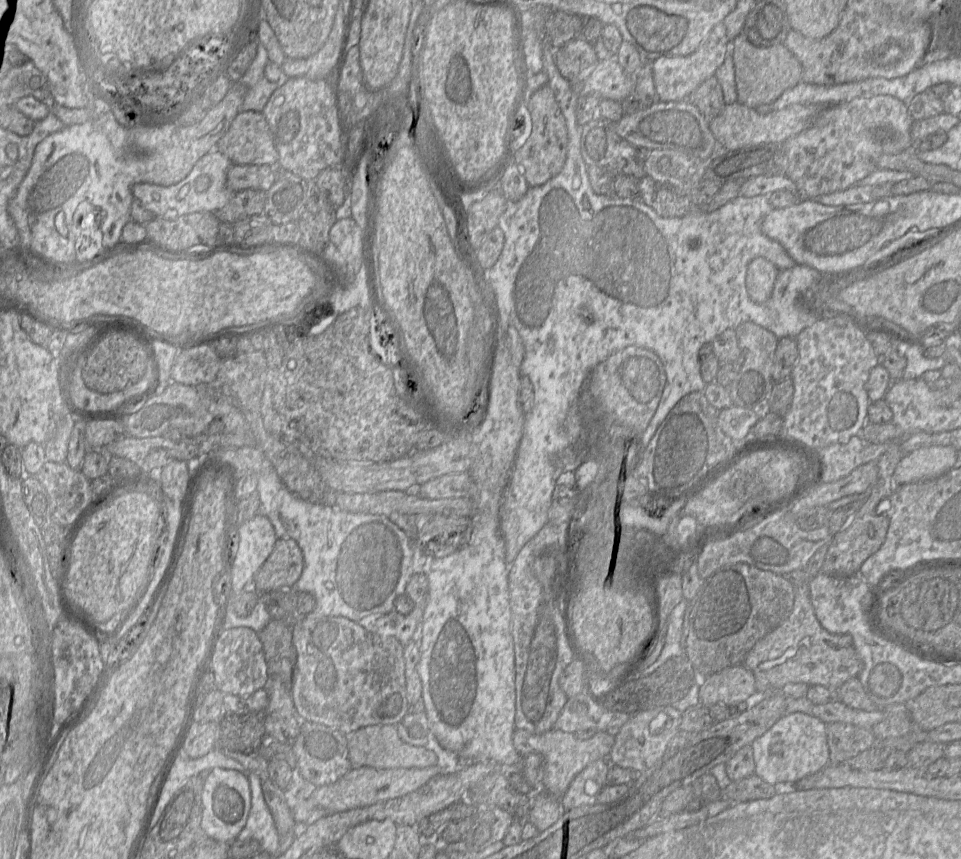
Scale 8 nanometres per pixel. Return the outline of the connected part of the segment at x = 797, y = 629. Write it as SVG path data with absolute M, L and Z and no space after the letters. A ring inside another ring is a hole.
M808 583L795 586L790 615L754 645L742 664L754 675L757 697L773 694L789 683L821 685L837 691L848 679L857 677L862 669L852 637L832 634L819 623L810 600Z

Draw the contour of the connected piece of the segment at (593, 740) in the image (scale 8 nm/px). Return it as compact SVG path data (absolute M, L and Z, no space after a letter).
M516 728L513 734L513 745L520 755L525 757L528 754L537 753L542 756L541 788L558 799L565 794L573 779L586 766L599 759L609 759L614 742L614 736L603 731L596 732L586 740L580 740L574 733L564 732L556 728L542 734L534 734Z

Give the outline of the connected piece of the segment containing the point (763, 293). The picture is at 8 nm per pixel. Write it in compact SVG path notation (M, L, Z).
M763 257L750 261L745 282L747 292L755 303L764 303L770 298L779 272L772 262Z

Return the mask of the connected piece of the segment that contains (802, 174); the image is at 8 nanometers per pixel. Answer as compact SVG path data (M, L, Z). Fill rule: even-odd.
M890 95L858 97L829 106L817 115L811 127L784 142L788 157L785 175L797 185L800 200L817 199L825 194L846 190L877 170L877 160L881 155L897 154L915 146L911 137L913 122L907 104Z

